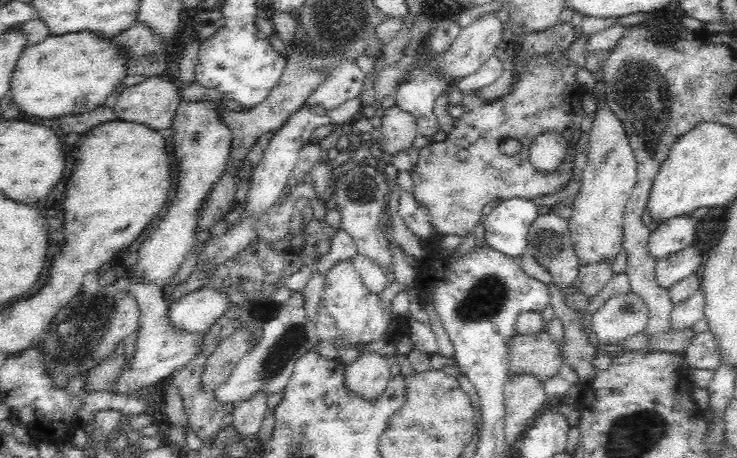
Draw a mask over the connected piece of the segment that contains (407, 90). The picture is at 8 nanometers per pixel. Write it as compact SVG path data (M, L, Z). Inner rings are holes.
M423 62L412 63L416 69L406 76L405 83L394 93L395 105L410 113L417 120L417 132L432 136L441 130L434 116L436 98L451 88L445 80L437 78L433 72L424 70Z

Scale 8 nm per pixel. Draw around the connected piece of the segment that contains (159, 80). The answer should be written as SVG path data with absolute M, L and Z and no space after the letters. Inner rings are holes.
M162 76L151 77L122 90L113 111L118 120L159 131L172 126L181 100L179 88Z

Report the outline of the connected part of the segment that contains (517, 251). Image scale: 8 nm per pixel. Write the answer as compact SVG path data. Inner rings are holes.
M500 200L480 222L484 227L484 244L506 256L520 256L526 251L526 232L537 216L537 206L531 200Z

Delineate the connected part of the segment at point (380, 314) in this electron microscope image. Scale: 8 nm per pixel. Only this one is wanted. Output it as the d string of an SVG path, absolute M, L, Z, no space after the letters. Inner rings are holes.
M350 259L338 261L325 275L327 289L323 294L325 305L330 316L336 320L341 340L357 347L363 347L370 342L378 342L388 338L395 346L402 346L403 340L407 340L404 332L409 331L408 314L396 314L391 302L388 306L382 304L380 294L372 292L362 282L358 271L352 266ZM401 324L404 330L400 330Z

